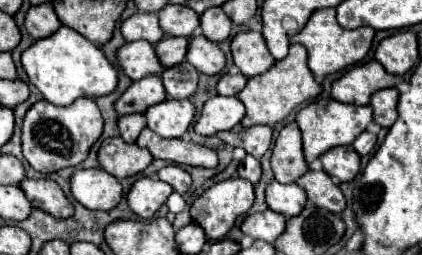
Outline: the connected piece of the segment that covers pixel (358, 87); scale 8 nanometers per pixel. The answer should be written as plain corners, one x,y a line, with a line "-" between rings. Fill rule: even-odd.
372,60
364,66
354,66
332,86
332,98
344,104
368,104
370,96
382,88
394,88
402,82
400,76
392,76

